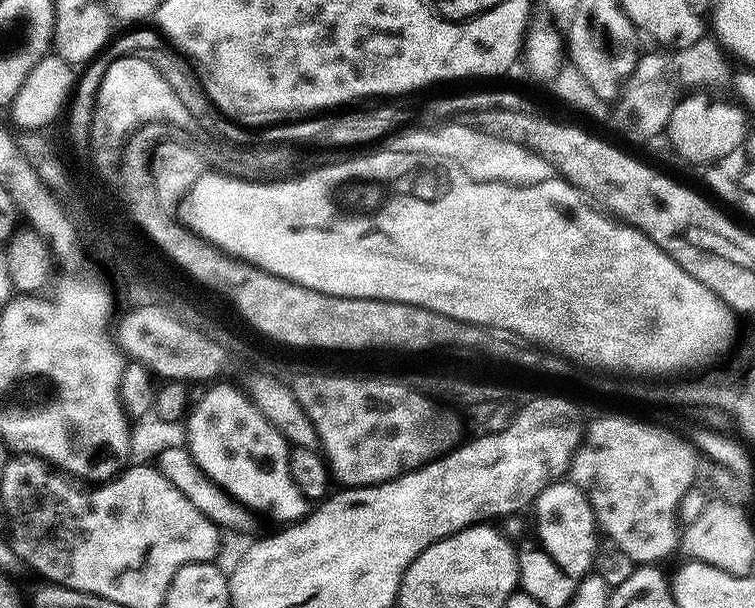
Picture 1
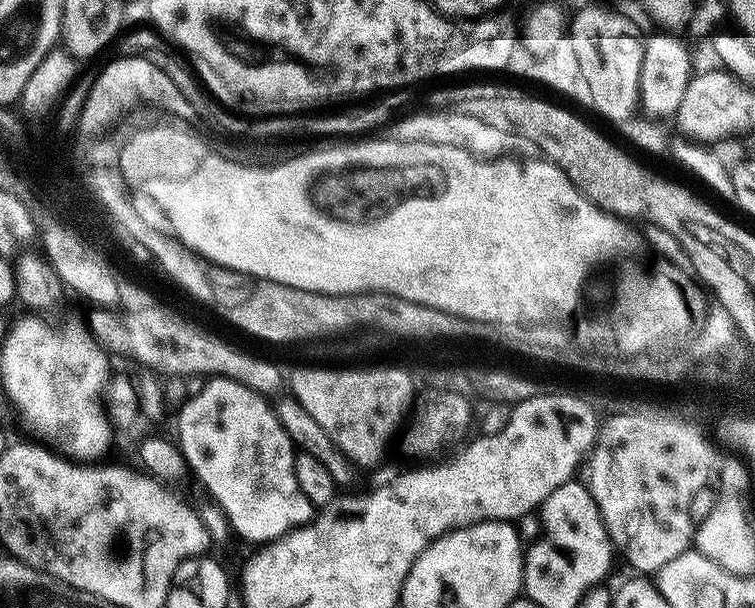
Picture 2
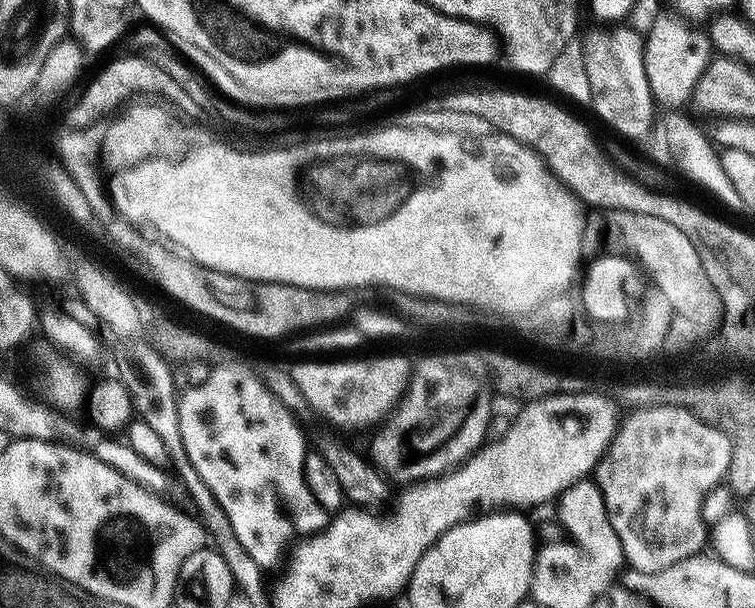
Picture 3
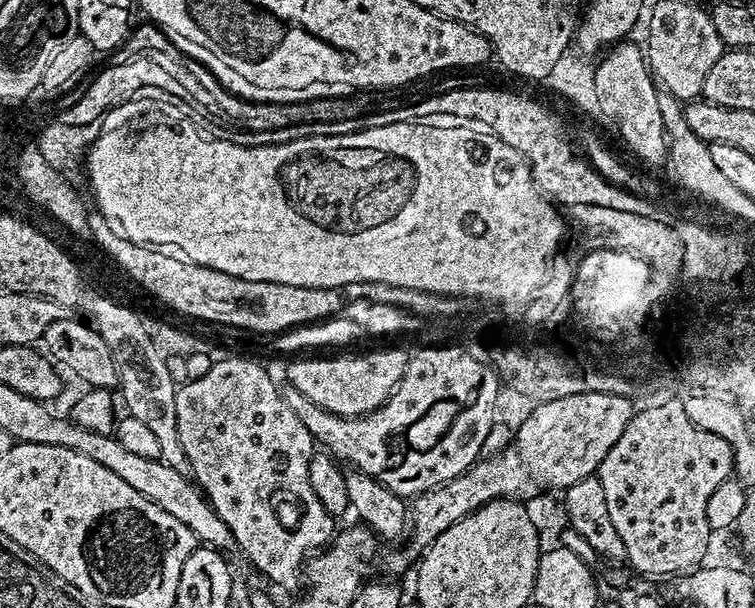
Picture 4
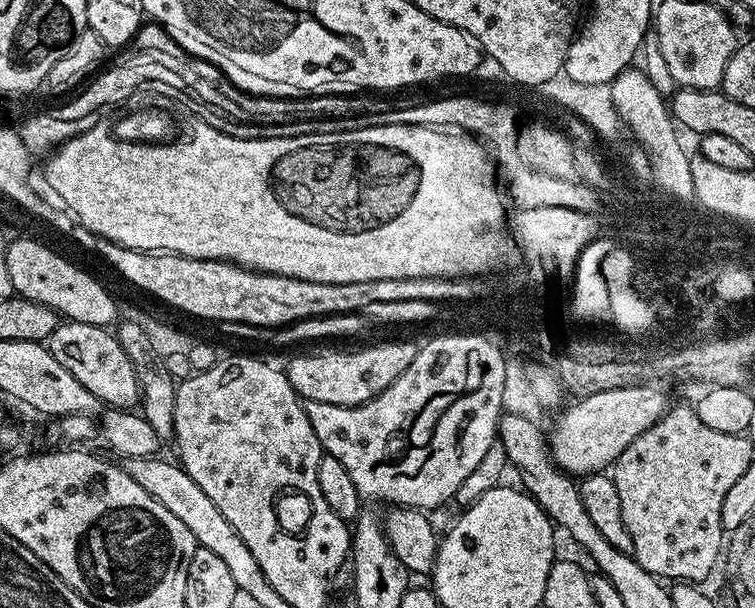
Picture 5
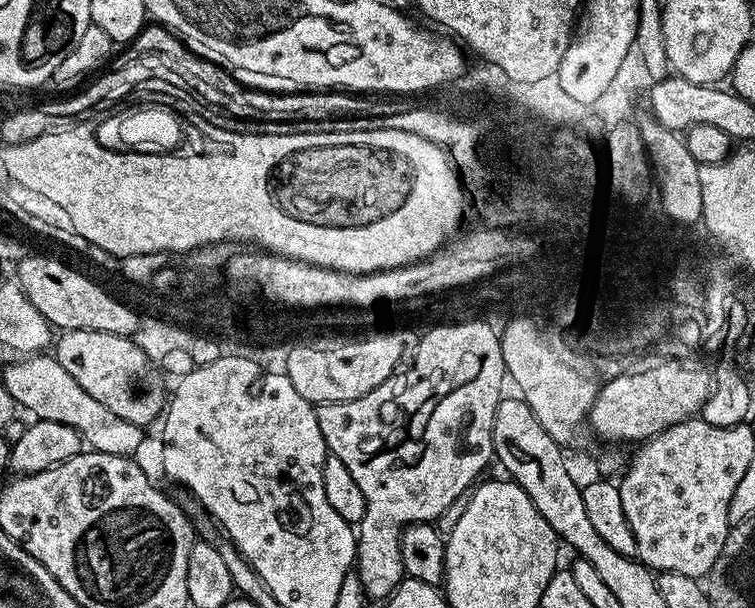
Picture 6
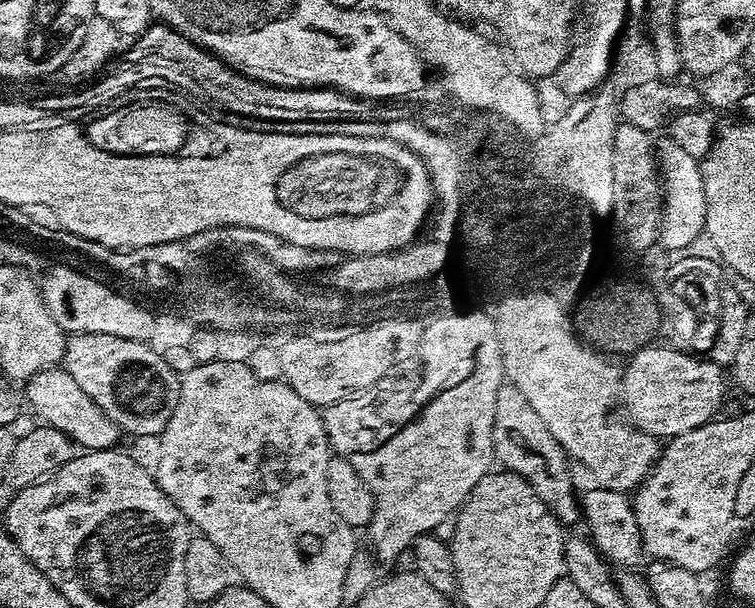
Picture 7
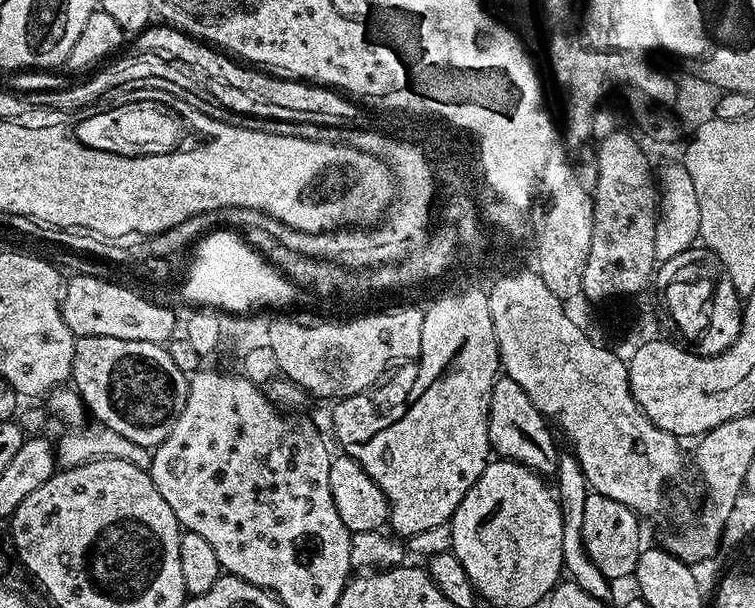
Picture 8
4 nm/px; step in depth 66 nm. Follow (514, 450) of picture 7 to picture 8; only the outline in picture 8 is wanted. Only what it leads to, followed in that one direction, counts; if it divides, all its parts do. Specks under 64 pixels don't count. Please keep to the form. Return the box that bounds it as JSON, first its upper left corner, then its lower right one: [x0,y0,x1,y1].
[488,375,560,478]

